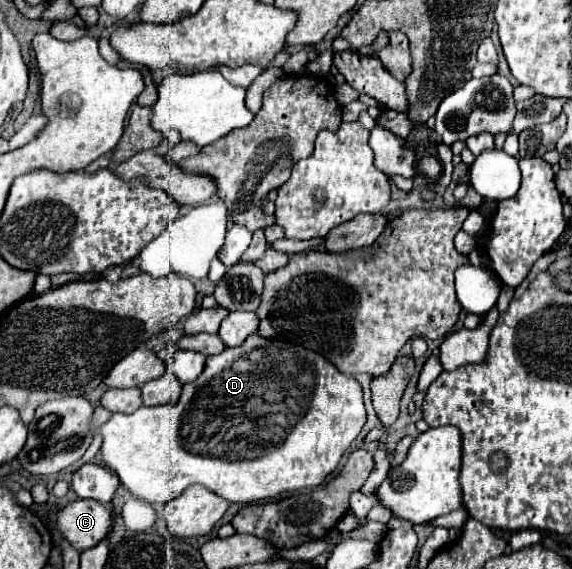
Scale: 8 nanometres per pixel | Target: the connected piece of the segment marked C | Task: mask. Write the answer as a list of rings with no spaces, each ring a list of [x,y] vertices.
[[[76,499],[64,505],[56,515],[58,533],[78,551],[98,545],[112,527],[108,507],[92,499]]]

